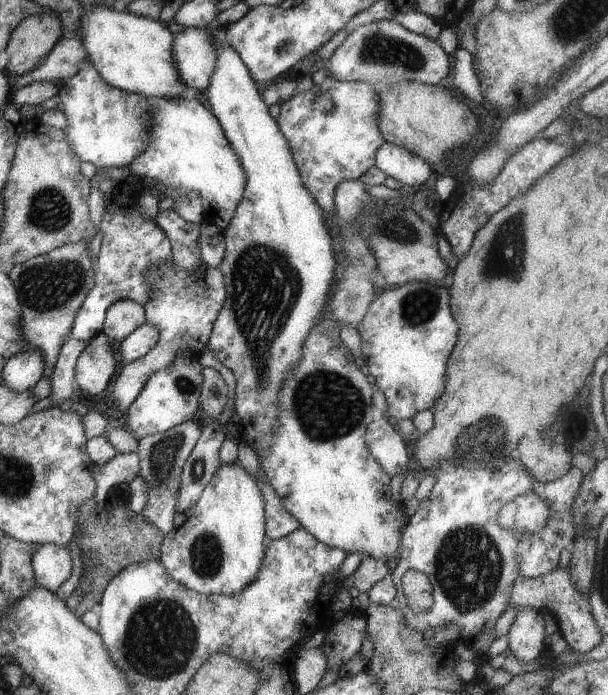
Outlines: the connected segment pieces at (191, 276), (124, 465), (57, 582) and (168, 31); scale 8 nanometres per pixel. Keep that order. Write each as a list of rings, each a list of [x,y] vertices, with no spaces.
[[[173,262],[162,264],[160,268],[152,268],[146,274],[146,280],[154,286],[154,296],[151,296],[151,299],[143,306],[146,323],[158,328],[159,338],[150,353],[134,362],[125,364],[122,371],[116,374],[118,375],[116,380],[114,378],[111,402],[114,408],[123,415],[140,395],[146,380],[154,372],[170,366],[176,360],[178,352],[182,352],[186,348],[186,350],[194,352],[194,355],[199,356],[204,351],[204,347],[210,340],[214,322],[217,320],[227,296],[224,276],[220,272],[220,268],[212,268],[205,264],[202,264],[196,272],[186,272],[175,266]]]
[[[137,452],[132,454],[116,454],[112,461],[104,466],[94,466],[92,476],[97,485],[94,500],[103,504],[112,488],[122,484],[130,484],[138,477],[140,457]]]
[[[51,543],[34,550],[31,564],[37,585],[54,593],[71,577],[74,568],[68,547]]]
[[[95,6],[84,13],[78,34],[82,37],[84,48],[89,56],[88,61],[98,69],[99,74],[108,84],[150,100],[152,97],[186,98],[183,93],[187,90],[187,86],[181,81],[173,55],[174,32],[175,28],[172,25],[161,23],[157,19],[136,16],[121,6],[112,9]]]

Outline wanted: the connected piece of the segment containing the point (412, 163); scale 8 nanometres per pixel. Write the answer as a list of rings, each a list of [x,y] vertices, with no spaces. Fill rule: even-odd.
[[[384,143],[374,154],[376,168],[387,177],[394,178],[404,186],[422,186],[434,173],[422,158],[392,143]]]

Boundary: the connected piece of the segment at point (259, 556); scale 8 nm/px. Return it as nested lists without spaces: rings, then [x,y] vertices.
[[[238,460],[234,464],[221,464],[204,493],[187,514],[179,520],[172,532],[165,535],[160,546],[159,562],[167,574],[178,584],[202,595],[232,596],[248,588],[258,578],[265,556],[265,504],[257,478],[248,474]]]

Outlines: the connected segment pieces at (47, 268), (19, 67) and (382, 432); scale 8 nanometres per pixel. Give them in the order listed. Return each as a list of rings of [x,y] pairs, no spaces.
[[[90,240],[66,244],[51,252],[19,263],[10,270],[8,277],[14,282],[18,294],[18,302],[22,308],[20,320],[20,336],[24,342],[40,348],[44,352],[46,370],[42,381],[48,381],[54,366],[58,363],[59,353],[65,341],[69,339],[70,328],[78,314],[84,298],[94,286],[94,262],[90,256],[88,244]]]
[[[50,9],[30,15],[13,30],[1,67],[11,77],[33,71],[61,39],[61,24]]]
[[[383,417],[373,421],[365,433],[368,450],[391,478],[408,473],[408,448],[397,430],[395,423]]]

